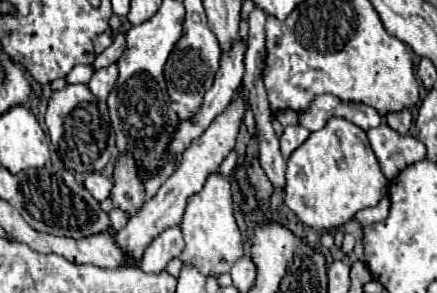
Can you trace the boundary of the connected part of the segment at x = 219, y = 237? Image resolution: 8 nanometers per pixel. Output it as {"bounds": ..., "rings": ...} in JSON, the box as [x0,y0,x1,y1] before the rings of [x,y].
{"bounds":[180,171,244,277],"rings":[[[218,171],[212,173],[212,177],[208,177],[204,189],[200,193],[196,193],[196,197],[192,197],[192,201],[188,201],[180,227],[184,231],[184,241],[186,241],[186,247],[180,255],[182,263],[194,265],[206,277],[218,277],[222,273],[228,273],[228,269],[234,265],[234,261],[244,255],[242,233],[234,219],[232,189],[230,189],[228,179],[220,177]]]}

